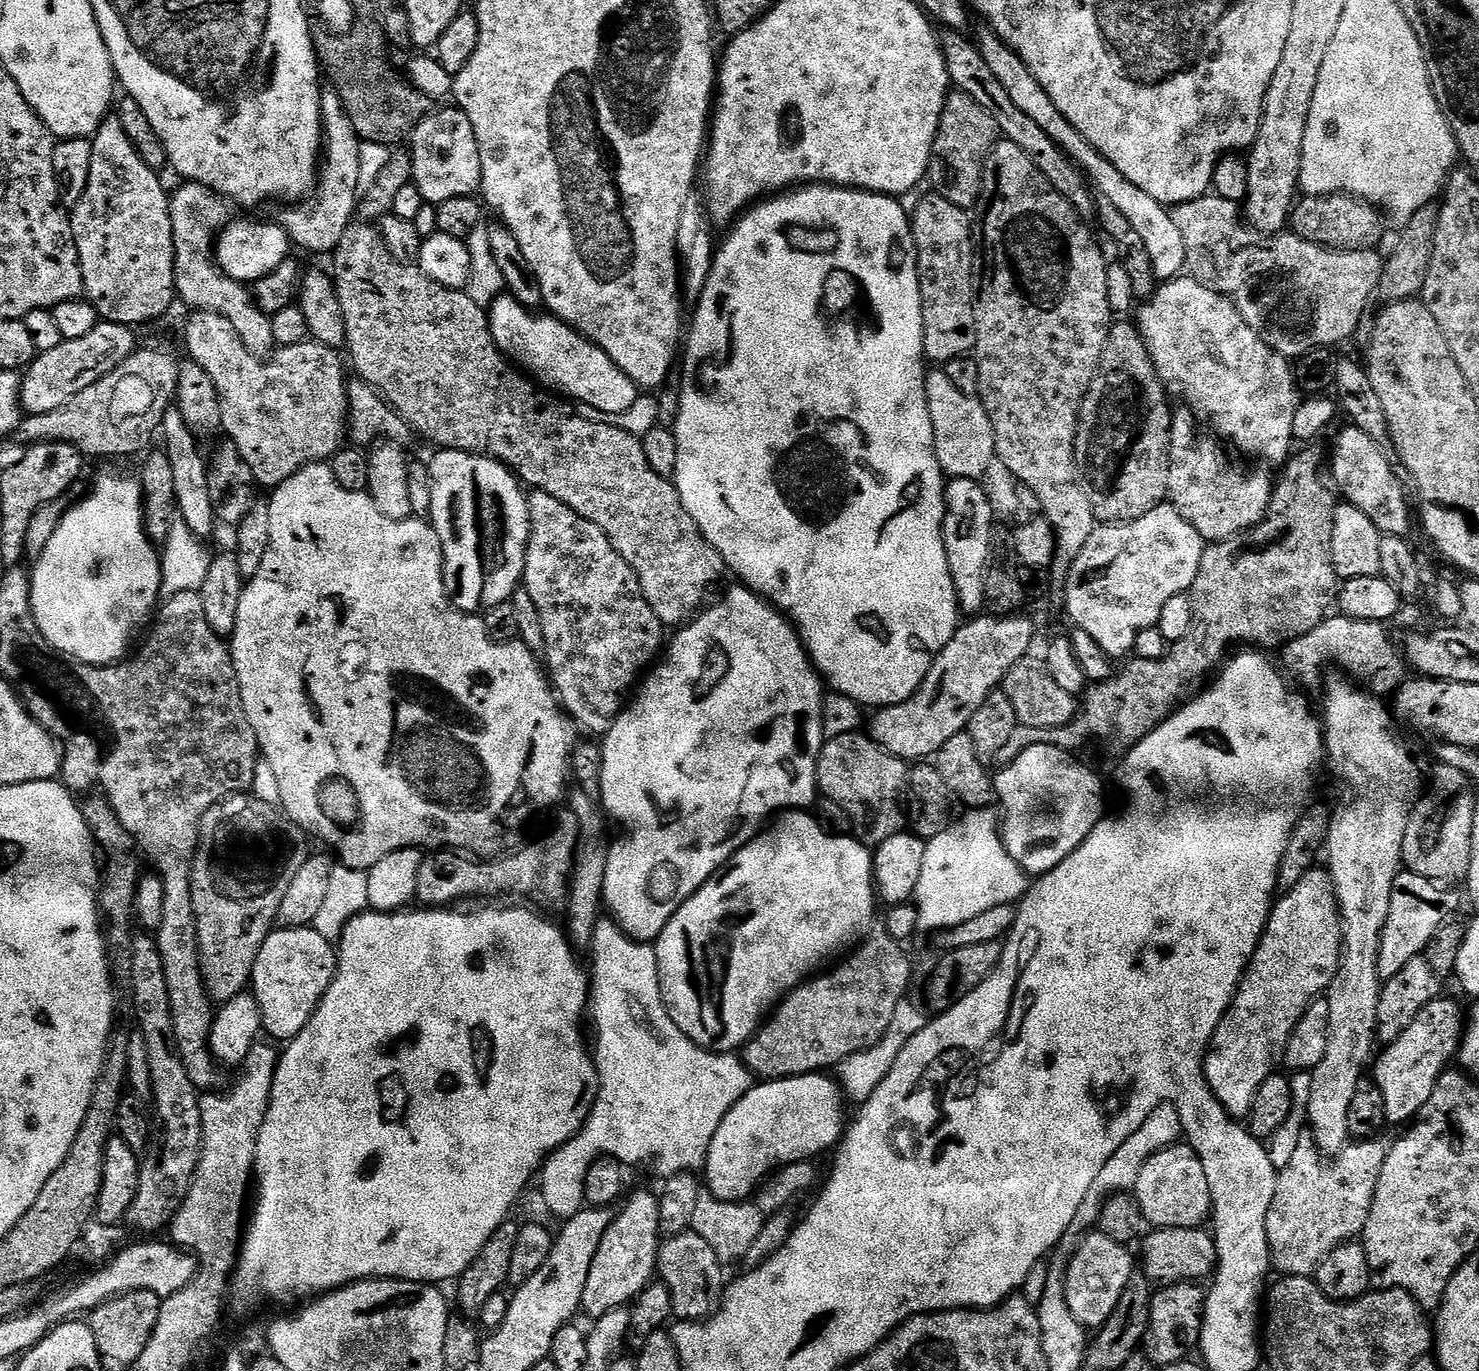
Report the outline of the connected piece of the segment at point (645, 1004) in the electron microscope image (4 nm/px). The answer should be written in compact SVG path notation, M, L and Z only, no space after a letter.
M602 918L594 932L591 952L590 1012L596 1015L594 1059L600 1075L600 1093L580 1133L549 1154L538 1173L540 1196L561 1221L585 1207L586 1174L600 1156L613 1156L629 1166L656 1160L656 1168L664 1178L675 1172L699 1173L708 1163L708 1147L714 1134L718 1134L718 1126L722 1126L722 1118L754 1087L754 1073L739 1055L699 1048L678 1030L664 1005L658 958L651 943L628 935L615 919Z

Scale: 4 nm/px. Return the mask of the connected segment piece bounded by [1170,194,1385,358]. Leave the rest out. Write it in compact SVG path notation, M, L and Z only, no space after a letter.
M1215 194L1171 205L1170 211L1174 226L1178 226L1182 234L1182 242L1186 242L1188 264L1196 267L1195 275L1200 278L1208 275L1207 279L1216 291L1236 305L1251 328L1278 354L1299 358L1315 348L1337 346L1350 339L1368 308L1368 299L1377 295L1385 261L1383 255L1379 256L1379 251L1371 248L1326 248L1323 244L1304 240L1291 230L1271 234L1261 232L1259 228L1245 223L1237 201Z

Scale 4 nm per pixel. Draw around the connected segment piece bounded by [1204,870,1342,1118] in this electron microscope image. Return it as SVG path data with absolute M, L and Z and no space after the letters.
M1324 870L1310 871L1283 895L1272 905L1268 924L1264 927L1259 946L1248 961L1248 969L1240 980L1236 997L1232 999L1232 1007L1222 1022L1218 1022L1218 1030L1212 1035L1208 1054L1204 1057L1204 1073L1212 1093L1218 1102L1222 1102L1226 1111L1237 1118L1247 1117L1252 1109L1252 1099L1258 1094L1262 1082L1266 1082L1266 1078L1277 1071L1276 1063L1279 1065L1283 1061L1290 1034L1294 1026L1298 1026L1298 1018L1302 1018L1304 1009L1313 1000L1327 993L1340 965L1340 906L1336 902L1331 875Z

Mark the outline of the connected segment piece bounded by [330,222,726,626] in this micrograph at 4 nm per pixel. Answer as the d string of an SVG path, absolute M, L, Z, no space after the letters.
M356 222L351 228L346 230L346 234L337 242L332 256L331 275L334 277L336 293L340 298L344 314L344 330L346 335L346 352L352 355L352 364L356 367L355 375L359 379L365 380L370 386L374 386L376 391L396 409L408 425L415 432L417 437L425 436L435 447L440 450L451 450L454 452L475 452L478 456L490 456L494 460L500 461L507 468L511 468L517 477L529 489L539 490L558 498L570 510L574 510L582 518L594 522L606 538L630 562L630 566L638 574L638 580L642 586L642 592L648 602L650 610L658 614L658 618L665 626L683 626L693 619L701 611L704 599L712 592L712 587L726 576L726 565L722 554L713 546L702 534L702 530L690 518L686 506L682 506L682 498L678 494L675 483L669 477L658 474L654 466L650 466L649 459L646 458L646 450L642 450L641 437L635 436L626 429L617 427L615 423L605 422L603 419L588 420L583 414L578 414L567 399L553 394L549 389L541 386L535 379L529 378L513 361L509 360L500 347L494 342L492 331L488 325L488 314L485 309L470 298L467 291L458 288L447 288L438 282L434 282L415 263L403 264L394 253L388 249L388 244L384 241L382 233L376 229L375 223Z

